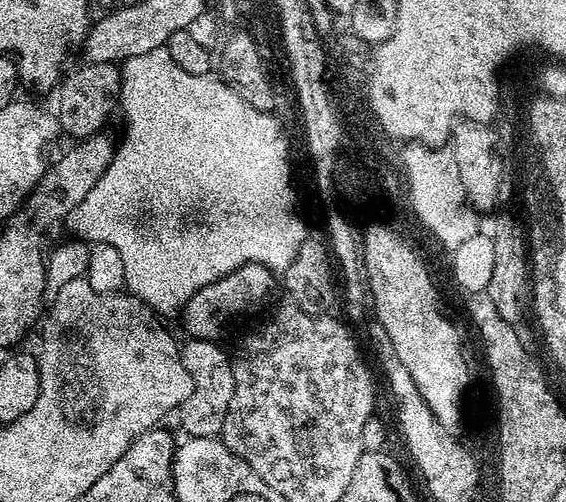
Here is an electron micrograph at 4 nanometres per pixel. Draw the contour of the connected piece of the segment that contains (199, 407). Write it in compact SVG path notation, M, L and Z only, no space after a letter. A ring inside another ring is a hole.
M191 338L180 347L181 362L189 370L191 393L185 397L177 409L177 417L183 423L183 432L190 436L218 437L223 431L223 416L227 413L229 398L233 398L233 370L231 356L215 344L211 338Z

